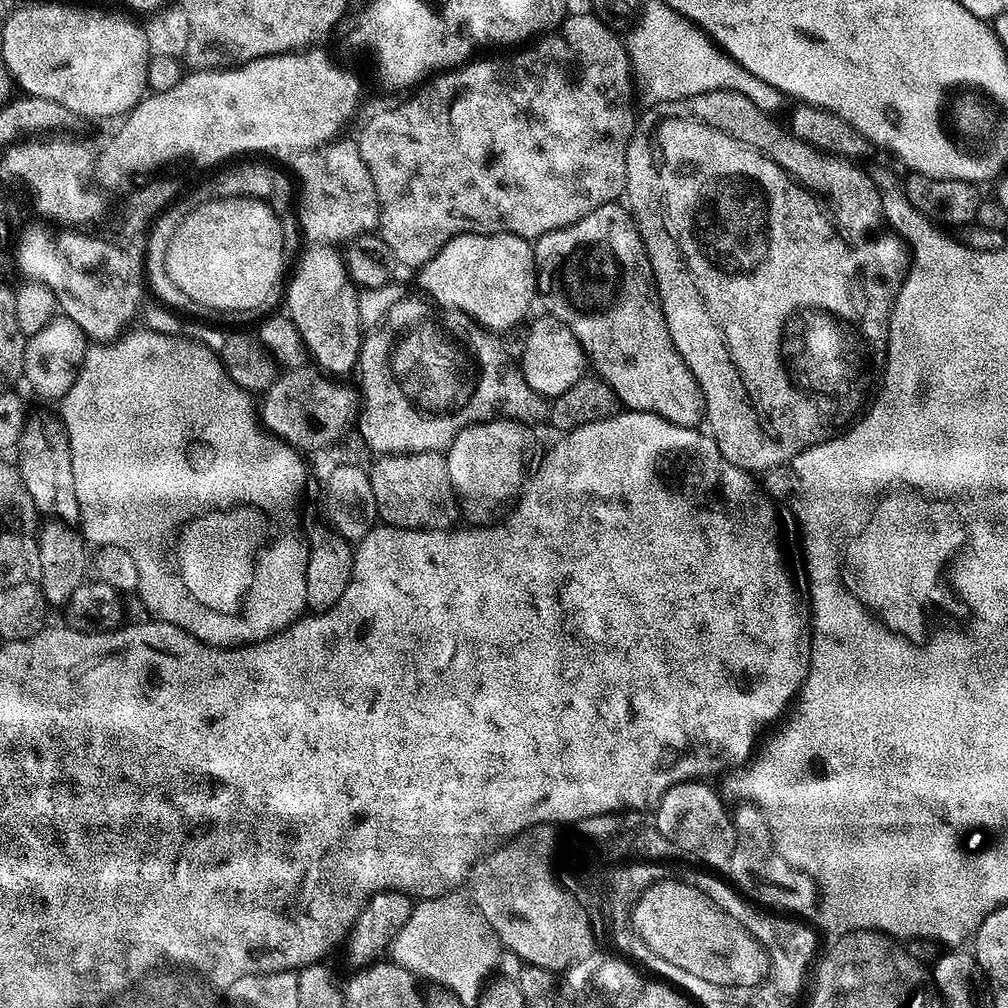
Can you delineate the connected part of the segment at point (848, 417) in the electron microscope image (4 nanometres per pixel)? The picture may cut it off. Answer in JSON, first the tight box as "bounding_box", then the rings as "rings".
{"bounding_box":[624,90,910,474],"rings":[[[718,90],[717,92],[707,92],[706,94],[691,96],[685,100],[675,100],[674,102],[666,102],[665,104],[653,104],[647,110],[649,112],[641,111],[639,113],[634,134],[628,138],[628,149],[626,150],[626,186],[624,187],[626,204],[632,213],[632,219],[636,221],[636,228],[640,231],[644,249],[650,258],[650,266],[656,279],[656,292],[660,295],[662,314],[666,318],[666,326],[670,330],[670,338],[674,342],[674,346],[678,350],[682,362],[686,362],[690,374],[694,374],[694,378],[704,395],[704,414],[706,417],[707,431],[710,433],[712,439],[716,441],[718,450],[722,450],[722,454],[727,460],[734,462],[734,466],[738,466],[744,472],[764,474],[768,469],[778,467],[780,464],[789,463],[802,449],[809,448],[815,444],[821,444],[822,442],[831,440],[833,436],[840,435],[841,432],[845,431],[861,415],[862,409],[865,407],[866,401],[873,391],[874,381],[878,376],[878,369],[883,365],[888,355],[888,319],[892,313],[892,303],[896,300],[900,283],[904,281],[904,273],[910,263],[910,256],[899,236],[889,234],[887,231],[884,231],[885,233],[880,232],[880,224],[882,228],[882,221],[884,220],[880,192],[877,190],[871,175],[867,171],[863,172],[860,169],[863,167],[859,163],[846,160],[842,156],[827,156],[825,152],[818,152],[814,148],[806,146],[801,140],[795,140],[791,132],[785,130],[781,125],[780,129],[772,121],[773,117],[769,113],[758,110],[758,106],[754,106],[754,102],[750,102],[750,98],[742,98],[742,94],[738,94],[737,92]]]}

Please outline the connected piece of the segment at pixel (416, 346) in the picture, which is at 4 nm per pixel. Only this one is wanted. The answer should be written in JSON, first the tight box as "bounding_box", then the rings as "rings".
{"bounding_box":[358,298,549,458],"rings":[[[411,298],[399,300],[386,314],[386,318],[381,324],[377,324],[363,337],[360,345],[360,358],[358,361],[358,373],[360,372],[360,388],[358,387],[358,424],[360,420],[360,436],[364,439],[364,444],[372,452],[378,453],[384,458],[393,458],[405,454],[415,454],[418,452],[444,452],[454,442],[454,438],[466,426],[471,424],[485,424],[488,420],[517,420],[519,424],[533,426],[541,420],[547,421],[549,401],[545,397],[539,396],[526,382],[524,373],[511,360],[505,360],[502,351],[502,344],[499,344],[495,335],[481,330],[476,326],[469,326],[467,323],[460,324],[455,328],[452,324],[447,324],[444,320],[431,320],[424,316],[424,308]]]}

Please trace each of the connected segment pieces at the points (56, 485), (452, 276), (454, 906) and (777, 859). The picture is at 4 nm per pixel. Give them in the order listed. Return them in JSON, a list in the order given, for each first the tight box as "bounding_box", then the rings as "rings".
[{"bounding_box":[18,415,82,526],"rings":[[[29,415],[18,445],[20,477],[37,509],[43,515],[45,512],[45,517],[76,526],[81,523],[82,517],[72,465],[72,451],[61,421],[55,415],[52,416]]]},{"bounding_box":[415,232,537,334],"rings":[[[505,232],[456,236],[446,242],[430,262],[421,266],[415,276],[421,290],[438,307],[461,312],[481,329],[496,334],[514,327],[527,314],[537,295],[533,245],[520,236]]]},{"bounding_box":[390,891,502,1006],"rings":[[[455,891],[420,900],[413,907],[406,926],[394,934],[390,945],[390,960],[410,970],[421,981],[433,980],[441,984],[445,993],[455,996],[465,1006],[471,1006],[479,1001],[485,991],[484,979],[495,970],[500,952],[502,945],[486,918],[482,918],[467,895]]]},{"bounding_box":[726,836,818,914],"rings":[[[748,836],[745,840],[744,837],[737,839],[736,849],[726,872],[731,883],[749,901],[765,909],[775,910],[780,914],[804,914],[800,912],[817,911],[818,889],[815,880],[811,880],[802,870],[790,866],[790,862],[786,862],[786,858],[777,854],[776,849],[767,839],[759,840],[756,836]]]}]

